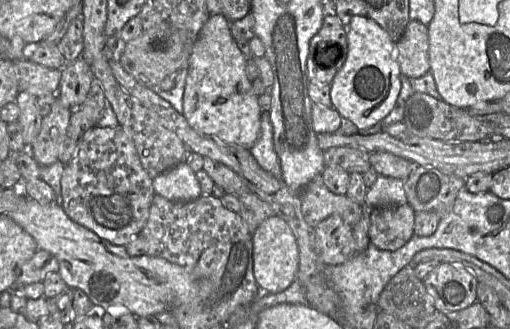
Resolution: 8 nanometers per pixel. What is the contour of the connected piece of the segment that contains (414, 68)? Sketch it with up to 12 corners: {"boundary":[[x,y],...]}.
{"boundary":[[410,20],[395,47],[403,77],[430,72],[426,25]]}

